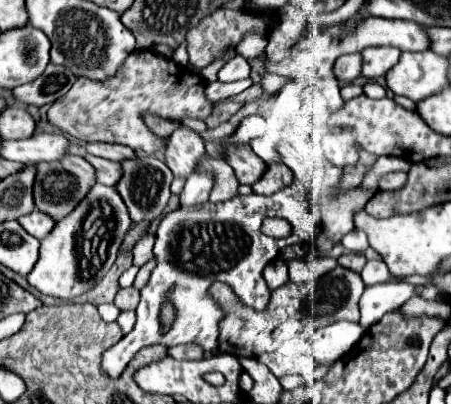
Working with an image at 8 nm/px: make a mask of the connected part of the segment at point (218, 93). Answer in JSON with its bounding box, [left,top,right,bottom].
[206,79,252,103]

